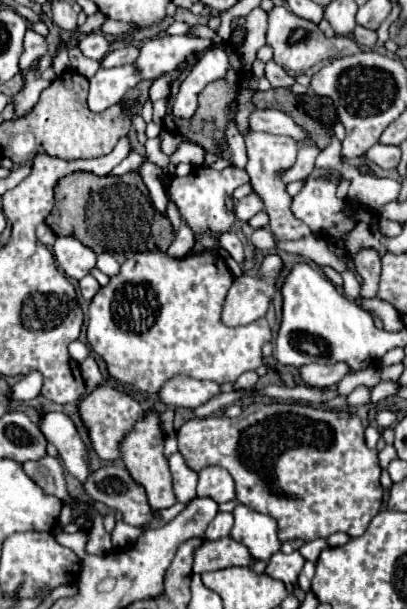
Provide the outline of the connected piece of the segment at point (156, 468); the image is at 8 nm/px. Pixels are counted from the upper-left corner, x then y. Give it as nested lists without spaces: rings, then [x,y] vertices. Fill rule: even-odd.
[[[148,412],[144,420],[136,422],[134,430],[122,442],[122,460],[126,470],[146,490],[146,500],[150,502],[150,510],[158,512],[176,504],[176,496],[172,492],[172,476],[168,470],[168,460],[164,456],[164,432],[160,428],[160,420],[156,412]]]

